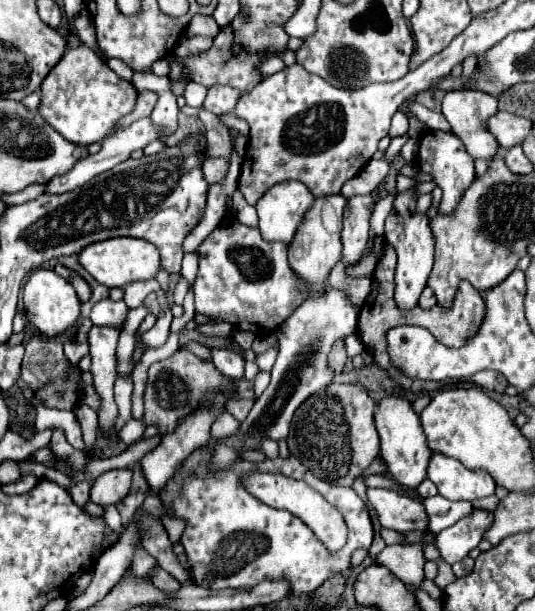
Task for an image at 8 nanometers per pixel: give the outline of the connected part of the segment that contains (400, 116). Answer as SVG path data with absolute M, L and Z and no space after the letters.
M403 111L395 113L393 121L391 121L391 131L389 131L389 137L399 137L399 135L405 135L409 129L409 119Z

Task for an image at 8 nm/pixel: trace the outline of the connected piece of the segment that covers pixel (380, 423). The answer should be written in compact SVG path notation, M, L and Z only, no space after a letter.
M385 397L379 403L379 411L375 413L375 427L381 437L381 457L385 463L389 463L387 471L393 475L397 483L415 489L427 477L425 473L431 459L431 451L427 447L419 415L413 411L407 399Z

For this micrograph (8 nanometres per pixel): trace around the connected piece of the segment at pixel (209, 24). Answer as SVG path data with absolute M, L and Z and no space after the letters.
M195 15L187 27L187 35L205 35L205 33L217 33L219 25L211 15Z

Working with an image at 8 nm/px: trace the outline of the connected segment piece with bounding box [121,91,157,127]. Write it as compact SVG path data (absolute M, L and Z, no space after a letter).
M145 91L145 93L137 99L137 105L135 105L137 109L135 109L133 113L129 113L127 117L123 117L121 127L127 127L127 125L131 125L131 123L137 121L137 119L149 117L149 115L151 115L151 109L155 107L155 101L157 101L157 95L151 93L151 91Z

